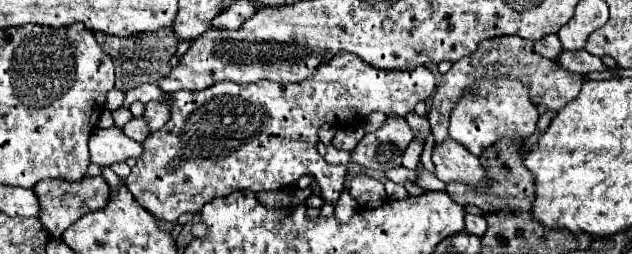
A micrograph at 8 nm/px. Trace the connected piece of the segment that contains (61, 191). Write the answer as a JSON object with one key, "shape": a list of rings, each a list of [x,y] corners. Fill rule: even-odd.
{"shape":[[[85,177],[83,181],[77,183],[67,183],[63,179],[45,179],[33,187],[39,203],[41,203],[41,223],[47,227],[47,231],[53,237],[61,237],[61,233],[73,225],[81,215],[99,211],[101,207],[107,205],[111,197],[111,189],[103,177]]]}

